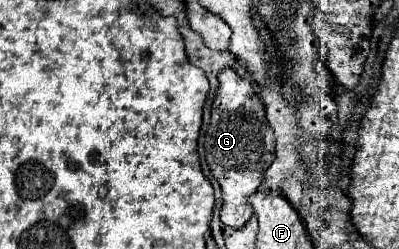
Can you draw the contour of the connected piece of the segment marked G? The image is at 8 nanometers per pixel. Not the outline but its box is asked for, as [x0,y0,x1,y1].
[204,69,274,229]

